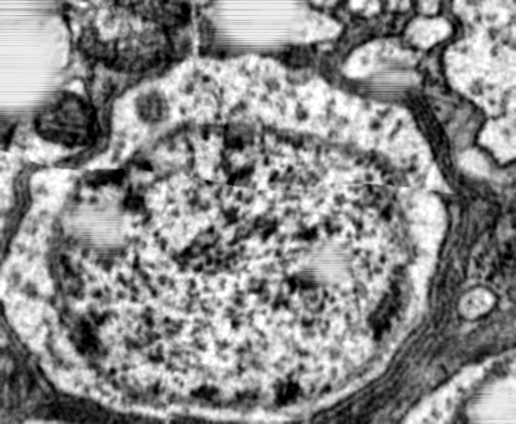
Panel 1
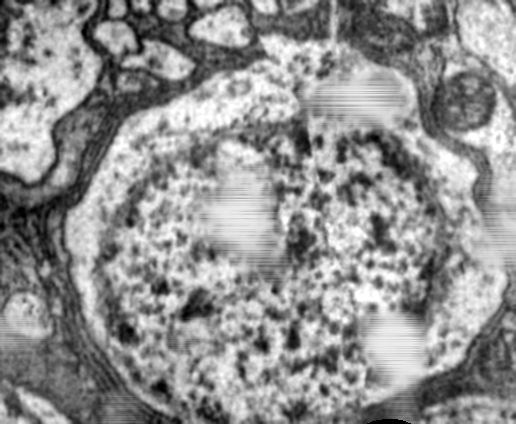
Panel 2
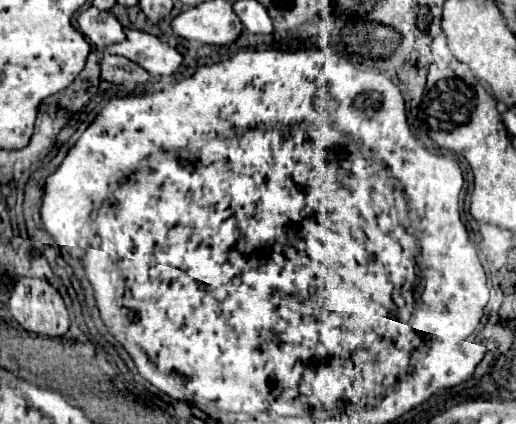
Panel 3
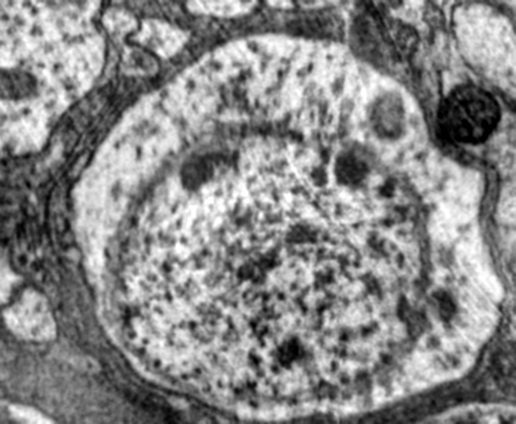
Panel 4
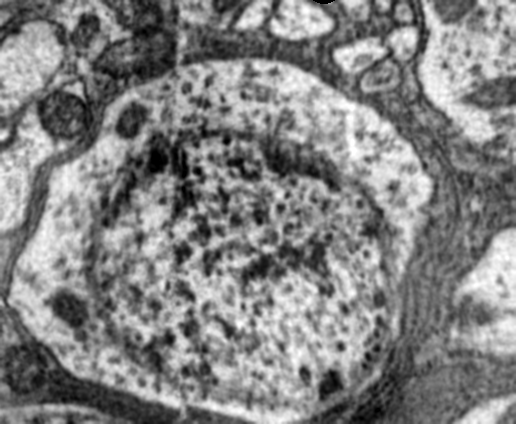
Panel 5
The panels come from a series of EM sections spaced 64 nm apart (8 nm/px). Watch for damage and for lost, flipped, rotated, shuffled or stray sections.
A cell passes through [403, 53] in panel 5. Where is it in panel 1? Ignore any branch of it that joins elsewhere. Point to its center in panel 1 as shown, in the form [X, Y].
[424, 31]

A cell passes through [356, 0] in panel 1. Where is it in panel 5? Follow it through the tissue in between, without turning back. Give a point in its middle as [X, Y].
[353, 2]

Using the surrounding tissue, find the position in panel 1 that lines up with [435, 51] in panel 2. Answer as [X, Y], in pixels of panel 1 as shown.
[93, 71]

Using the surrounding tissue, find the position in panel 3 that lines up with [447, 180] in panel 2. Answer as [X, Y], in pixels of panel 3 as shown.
[431, 189]

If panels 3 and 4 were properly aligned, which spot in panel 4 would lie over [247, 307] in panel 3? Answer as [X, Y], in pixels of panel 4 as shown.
[230, 307]

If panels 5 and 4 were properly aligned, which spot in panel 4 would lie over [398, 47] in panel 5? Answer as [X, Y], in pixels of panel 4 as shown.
[128, 32]

